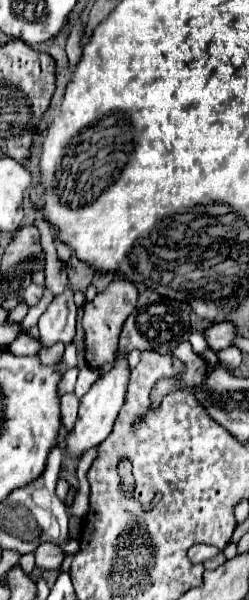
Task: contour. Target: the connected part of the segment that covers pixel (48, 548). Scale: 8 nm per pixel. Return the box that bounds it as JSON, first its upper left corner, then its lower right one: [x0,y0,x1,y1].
[34,544,64,570]

